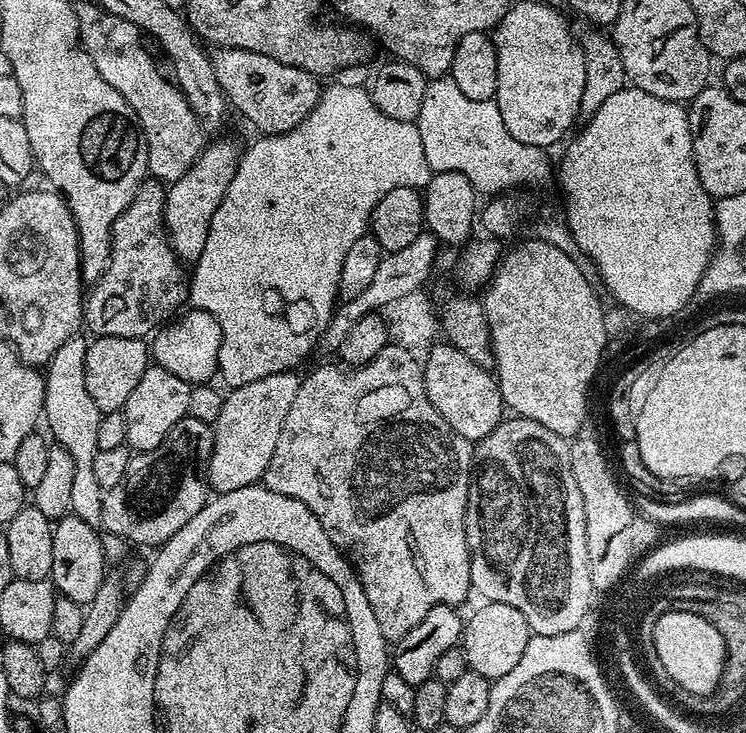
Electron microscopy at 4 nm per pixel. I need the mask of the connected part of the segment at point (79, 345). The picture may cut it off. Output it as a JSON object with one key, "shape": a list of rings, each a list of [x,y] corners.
{"shape":[[[77,334],[64,342],[45,367],[43,419],[53,436],[51,439],[59,447],[69,450],[71,458],[74,459],[71,513],[76,517],[87,515],[92,520],[90,527],[99,529],[104,490],[95,479],[93,464],[94,454],[99,451],[98,426],[102,413],[94,405],[94,398],[91,398],[86,389],[85,360],[89,343],[82,337],[83,335]]]}

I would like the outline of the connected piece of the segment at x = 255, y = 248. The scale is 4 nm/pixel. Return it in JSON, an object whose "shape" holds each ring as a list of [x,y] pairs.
{"shape":[[[332,84],[323,89],[320,94],[320,101],[314,106],[314,110],[310,110],[310,114],[298,126],[294,126],[294,130],[283,132],[277,136],[261,135],[260,140],[253,142],[249,148],[243,149],[240,161],[238,162],[238,170],[234,174],[234,182],[230,182],[230,190],[226,190],[226,198],[222,198],[222,206],[218,206],[218,210],[214,214],[214,218],[210,222],[210,234],[206,238],[206,250],[202,250],[202,254],[194,261],[193,270],[190,272],[190,283],[188,286],[188,300],[192,308],[198,310],[206,310],[210,314],[214,314],[214,318],[218,318],[218,326],[222,326],[222,346],[220,347],[220,354],[218,362],[220,363],[218,369],[219,379],[224,379],[228,383],[229,389],[237,388],[238,386],[246,386],[246,382],[258,382],[258,378],[266,378],[266,374],[278,374],[279,372],[291,372],[299,369],[299,364],[311,354],[312,351],[317,351],[320,343],[320,337],[324,335],[326,326],[330,322],[332,313],[335,312],[338,303],[338,285],[340,283],[340,275],[342,274],[342,262],[345,261],[346,252],[350,249],[358,238],[362,238],[364,233],[367,233],[370,228],[370,221],[372,218],[372,211],[374,206],[378,206],[378,202],[382,202],[382,198],[386,198],[386,194],[390,194],[390,190],[395,188],[415,188],[423,190],[430,182],[432,177],[432,168],[430,163],[426,160],[425,147],[422,146],[422,137],[419,133],[419,126],[416,122],[410,120],[399,120],[398,118],[390,118],[390,114],[382,114],[382,110],[378,110],[372,101],[371,91],[367,87],[359,88],[356,84]]]}

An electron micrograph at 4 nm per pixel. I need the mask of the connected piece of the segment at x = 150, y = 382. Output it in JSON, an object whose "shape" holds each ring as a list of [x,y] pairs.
{"shape":[[[150,366],[146,374],[138,381],[138,386],[126,398],[122,409],[126,418],[126,434],[124,439],[127,447],[131,448],[133,453],[149,452],[154,450],[174,430],[174,426],[184,416],[188,415],[190,406],[190,393],[193,385],[187,384],[178,374],[170,374],[170,370]]]}

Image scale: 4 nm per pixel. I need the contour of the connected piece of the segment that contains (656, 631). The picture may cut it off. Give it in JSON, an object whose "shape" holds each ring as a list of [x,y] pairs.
{"shape":[[[674,610],[662,614],[656,624],[651,625],[652,644],[656,647],[656,656],[664,667],[664,672],[673,680],[675,687],[686,691],[692,698],[708,698],[711,692],[715,693],[720,686],[724,674],[724,663],[727,661],[728,648],[724,644],[722,634],[714,630],[706,618],[698,618],[698,614],[686,614],[682,610]]]}

